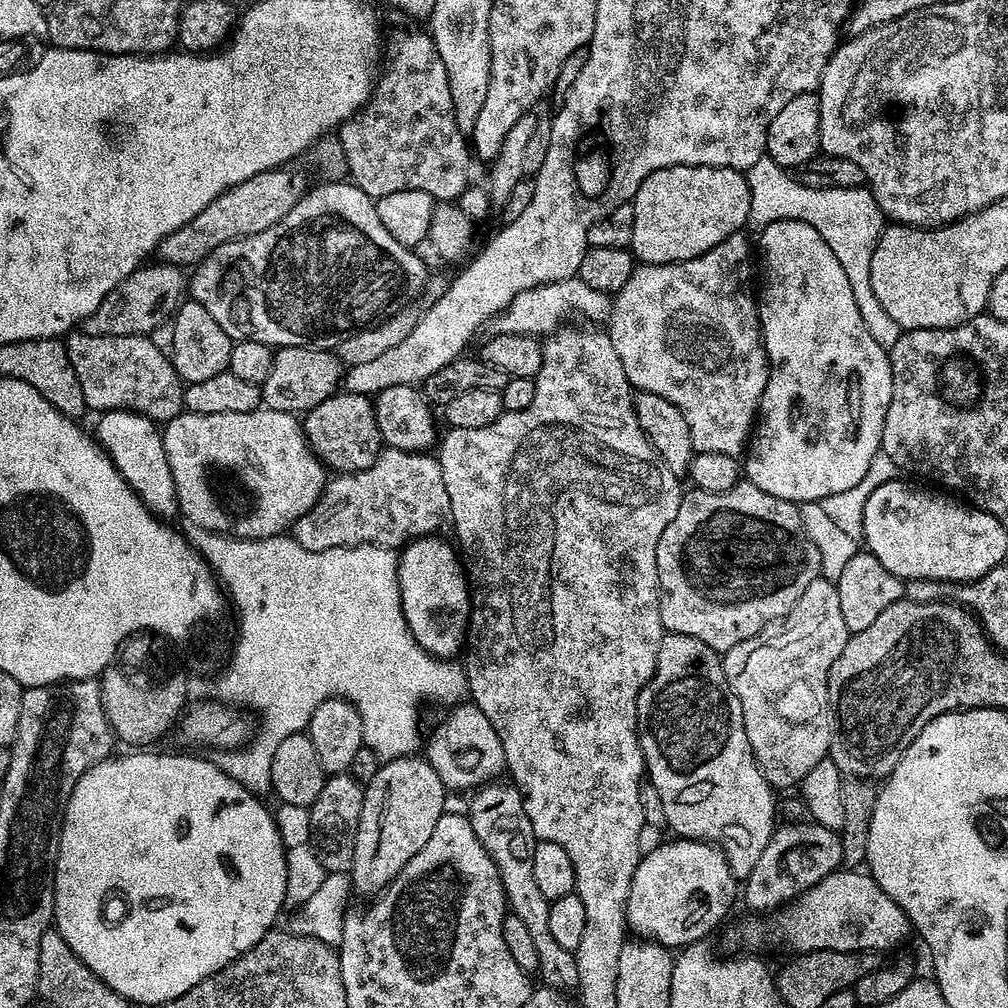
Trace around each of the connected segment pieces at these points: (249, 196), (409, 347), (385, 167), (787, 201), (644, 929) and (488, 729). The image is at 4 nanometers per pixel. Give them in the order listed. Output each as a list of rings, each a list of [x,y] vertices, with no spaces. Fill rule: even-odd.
[[[281,166],[270,172],[263,172],[238,186],[234,186],[228,192],[223,192],[202,214],[198,214],[186,226],[174,230],[161,242],[158,256],[165,264],[173,264],[176,268],[191,269],[203,260],[218,246],[222,246],[231,240],[246,238],[250,234],[262,234],[262,230],[270,230],[290,210],[294,210],[301,198],[303,198],[310,181],[300,172],[291,172],[291,167]]]
[[[514,218],[514,222],[504,224],[501,232],[457,274],[451,281],[447,281],[444,295],[435,297],[432,305],[417,319],[414,330],[398,342],[398,346],[386,350],[379,358],[373,358],[370,362],[362,362],[358,366],[348,368],[342,377],[343,391],[375,397],[377,392],[386,390],[386,386],[398,386],[410,384],[423,385],[430,374],[442,370],[450,362],[454,362],[465,351],[464,348],[472,340],[472,335],[480,327],[487,325],[492,317],[496,316],[503,308],[510,306],[518,294],[522,294],[531,288],[537,288],[543,284],[553,284],[563,280],[571,280],[577,275],[582,266],[582,258],[588,252],[588,236],[562,236],[562,232],[534,232],[534,228],[528,228],[526,224],[532,222],[532,218]]]
[[[427,31],[421,32],[396,32],[392,37],[386,40],[386,59],[383,61],[384,73],[379,73],[372,89],[372,95],[368,97],[363,108],[351,116],[349,120],[344,121],[338,129],[338,139],[342,150],[344,151],[344,162],[346,172],[349,172],[351,179],[360,187],[364,193],[373,198],[385,196],[386,194],[395,194],[397,190],[426,190],[432,199],[437,202],[456,202],[459,201],[462,190],[466,190],[470,183],[468,171],[472,168],[473,153],[470,151],[469,141],[465,133],[460,131],[458,122],[454,118],[454,102],[450,102],[450,82],[446,74],[446,66],[442,66],[442,58],[438,58],[436,43],[432,41],[431,35]]]
[[[767,154],[758,158],[758,162],[754,162],[752,168],[747,169],[746,175],[750,186],[750,214],[748,219],[751,227],[754,226],[753,229],[759,230],[770,226],[770,222],[778,222],[779,220],[801,220],[814,226],[814,230],[818,230],[818,234],[822,234],[826,246],[830,246],[830,250],[834,250],[834,258],[838,258],[838,262],[842,262],[842,270],[846,270],[846,278],[850,281],[850,290],[854,294],[858,314],[862,314],[862,322],[866,322],[866,330],[870,330],[870,335],[874,337],[874,342],[878,342],[878,346],[891,350],[894,342],[898,342],[902,329],[898,326],[898,322],[894,322],[894,318],[890,318],[890,314],[886,314],[886,310],[882,310],[882,302],[878,302],[878,297],[870,286],[870,258],[874,254],[874,246],[878,242],[878,238],[886,227],[886,217],[880,211],[876,199],[872,197],[871,187],[835,188],[825,186],[818,189],[808,189],[800,186],[796,188],[796,196],[788,196],[786,189],[772,188],[772,172],[774,173],[774,165]]]
[[[683,838],[665,839],[654,850],[643,853],[638,862],[638,866],[634,870],[634,878],[630,882],[630,894],[626,902],[626,910],[624,911],[624,918],[629,929],[632,928],[637,937],[646,940],[655,940],[657,944],[664,945],[669,950],[680,950],[685,946],[695,945],[697,942],[703,941],[704,936],[708,936],[720,923],[724,920],[724,915],[732,908],[732,903],[738,900],[738,881],[735,874],[730,870],[730,866],[726,862],[726,858],[722,854],[722,850],[717,848],[714,844],[708,844],[704,840],[686,840]]]
[[[461,702],[445,712],[448,713],[433,726],[432,733],[429,736],[427,733],[426,743],[422,748],[428,764],[434,766],[434,774],[442,778],[445,789],[449,793],[468,794],[503,777],[506,765],[502,742],[498,742],[498,734],[494,726],[490,726],[486,714],[482,714],[482,710],[478,710],[478,706],[471,702]]]

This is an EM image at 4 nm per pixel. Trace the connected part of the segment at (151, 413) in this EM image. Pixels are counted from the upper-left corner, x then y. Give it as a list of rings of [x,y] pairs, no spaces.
[[[76,330],[67,337],[66,347],[70,366],[74,366],[74,375],[78,386],[82,386],[82,398],[85,409],[106,412],[137,412],[157,422],[172,420],[185,411],[184,389],[186,387],[180,375],[174,370],[170,356],[158,350],[148,336],[91,336],[83,330]]]

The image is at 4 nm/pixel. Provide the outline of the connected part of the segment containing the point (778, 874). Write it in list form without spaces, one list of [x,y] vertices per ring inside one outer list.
[[[808,818],[788,823],[792,824],[781,823],[773,831],[772,840],[766,842],[766,850],[762,850],[762,858],[758,858],[754,870],[750,870],[747,880],[743,881],[742,900],[752,907],[749,909],[753,913],[768,914],[783,908],[844,864],[839,832]]]

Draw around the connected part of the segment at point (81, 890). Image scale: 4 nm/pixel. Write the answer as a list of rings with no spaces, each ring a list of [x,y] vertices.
[[[132,750],[129,751],[132,752],[129,756],[113,754],[108,759],[98,762],[98,766],[86,770],[86,774],[82,774],[82,778],[78,778],[78,782],[68,799],[68,805],[64,811],[64,821],[60,827],[60,845],[58,846],[58,854],[56,855],[56,870],[52,877],[52,889],[54,890],[54,902],[56,903],[54,909],[54,928],[55,931],[62,934],[62,938],[66,938],[70,950],[74,950],[74,954],[78,954],[78,958],[82,958],[82,962],[86,962],[86,966],[90,966],[90,970],[94,970],[94,974],[98,974],[98,978],[102,978],[102,982],[106,982],[106,986],[110,986],[118,995],[124,996],[133,1005],[152,1004],[152,1006],[159,1006],[162,1002],[170,1002],[182,994],[186,994],[186,990],[198,986],[198,982],[202,982],[208,976],[213,976],[215,972],[222,970],[227,964],[233,964],[239,956],[249,952],[267,932],[273,931],[275,924],[272,923],[279,918],[280,912],[282,913],[282,909],[284,908],[284,895],[286,894],[286,849],[282,838],[279,837],[273,809],[271,807],[268,809],[264,805],[265,801],[261,797],[255,796],[250,790],[246,790],[246,786],[234,782],[234,778],[227,776],[211,759],[203,760],[200,756],[171,756],[168,752],[152,751],[156,750]]]

